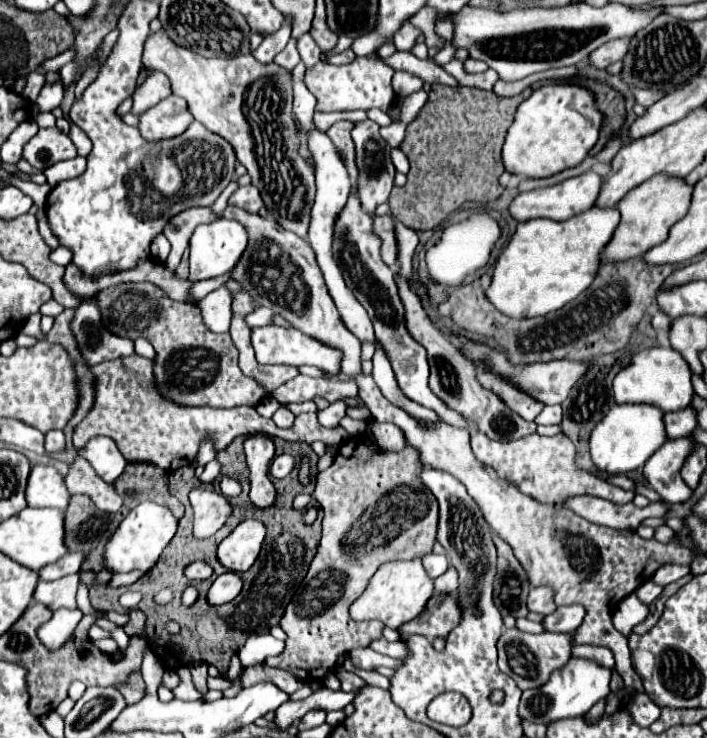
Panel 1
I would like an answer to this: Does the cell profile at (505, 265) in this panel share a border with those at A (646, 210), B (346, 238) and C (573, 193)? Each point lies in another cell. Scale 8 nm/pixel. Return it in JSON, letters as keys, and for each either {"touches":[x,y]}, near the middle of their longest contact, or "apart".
{"A":{"touches":[613,233]},"B":"apart","C":{"touches":[557,220]}}

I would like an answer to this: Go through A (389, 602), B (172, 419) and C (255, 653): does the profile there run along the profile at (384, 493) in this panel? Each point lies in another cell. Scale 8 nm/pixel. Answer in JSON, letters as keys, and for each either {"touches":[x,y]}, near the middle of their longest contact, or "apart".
{"A":{"touches":[366,587]},"B":{"touches":[343,442]},"C":{"touches":[276,655]}}

